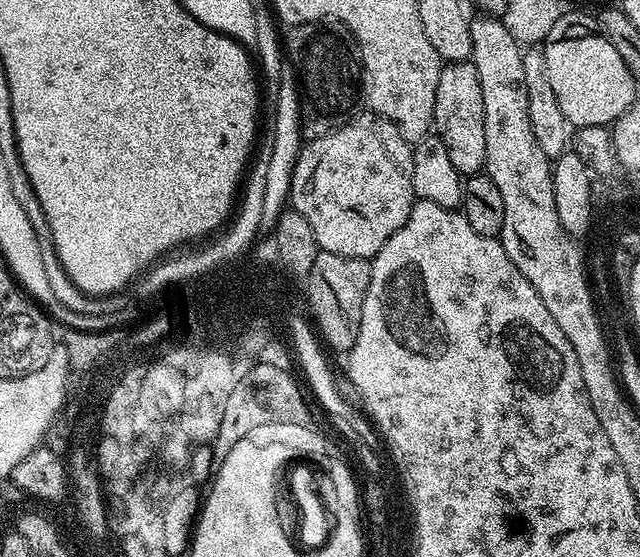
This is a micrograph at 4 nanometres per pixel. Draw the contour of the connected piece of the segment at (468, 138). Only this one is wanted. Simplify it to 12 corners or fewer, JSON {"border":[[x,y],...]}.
{"border":[[473,62],[446,63],[433,130],[464,176],[486,165]]}

